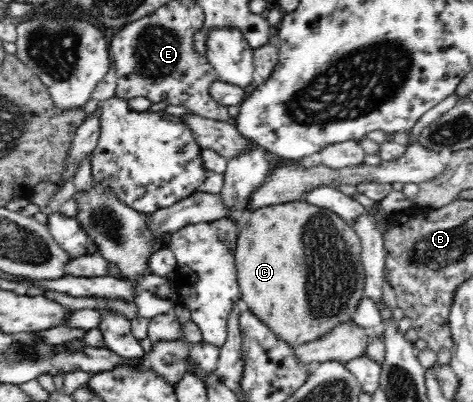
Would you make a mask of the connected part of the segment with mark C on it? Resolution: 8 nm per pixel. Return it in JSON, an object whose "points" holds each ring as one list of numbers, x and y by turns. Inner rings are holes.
{"points":[[303,200,290,201,289,203,280,203,260,207,251,212,249,222,239,230,237,245,234,251,234,260,236,265,236,277,238,278,238,286,240,287,240,301,244,306,248,307,261,322,267,324,271,331,277,334,277,338,291,344,295,347,299,344,319,339,322,335,330,332,340,323,345,323,353,319,359,300,364,297,365,287,365,268,361,261,362,244,357,233,349,222,346,222,334,211,319,207]]}

